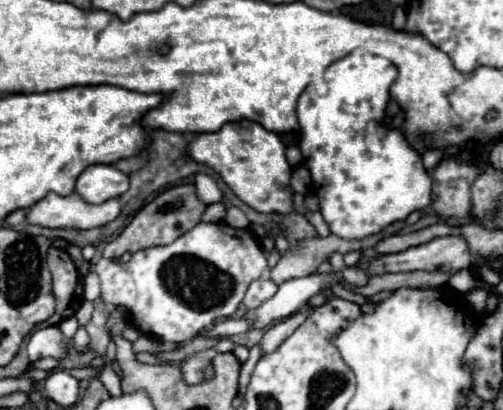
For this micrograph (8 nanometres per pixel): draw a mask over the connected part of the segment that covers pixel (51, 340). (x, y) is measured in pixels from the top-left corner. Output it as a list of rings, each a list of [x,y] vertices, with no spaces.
[[[46,327],[32,333],[26,345],[28,359],[34,363],[42,357],[54,357],[60,359],[66,355],[66,339],[58,327]]]

